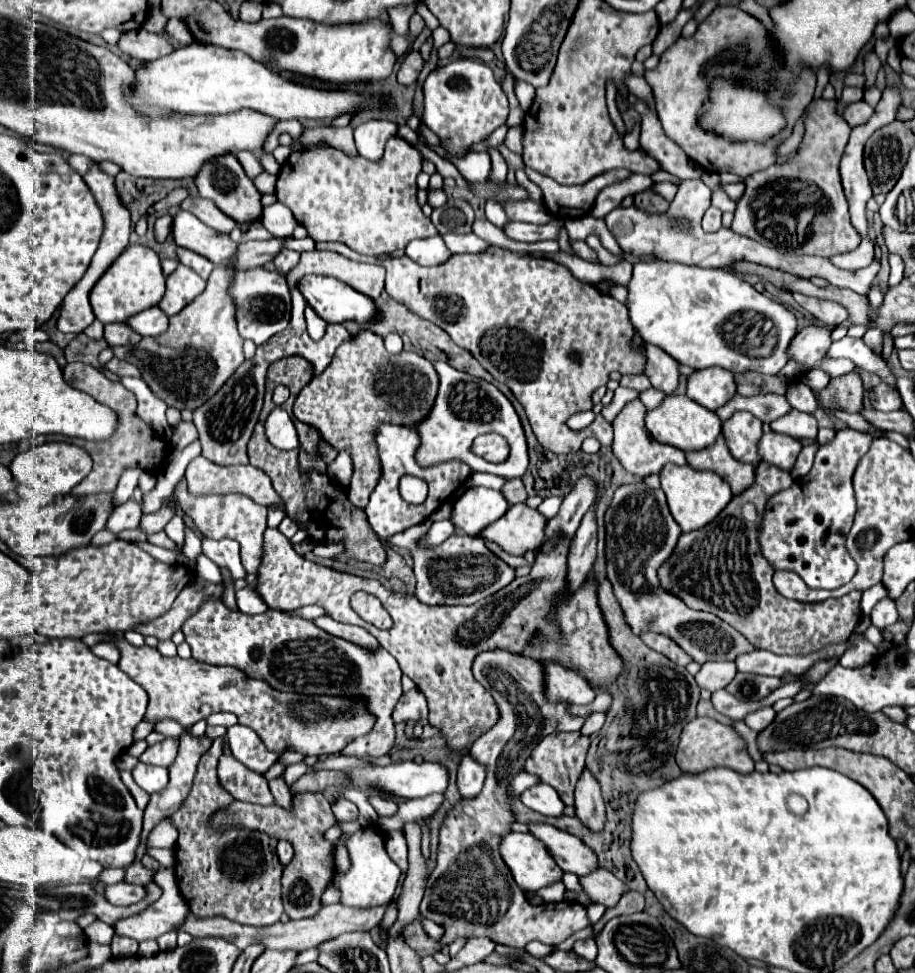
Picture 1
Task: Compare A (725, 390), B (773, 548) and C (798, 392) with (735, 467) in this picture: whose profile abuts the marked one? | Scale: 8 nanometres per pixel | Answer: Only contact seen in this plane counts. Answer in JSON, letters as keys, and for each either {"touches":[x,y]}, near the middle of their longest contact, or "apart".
{"A":"apart","B":"apart","C":"apart"}

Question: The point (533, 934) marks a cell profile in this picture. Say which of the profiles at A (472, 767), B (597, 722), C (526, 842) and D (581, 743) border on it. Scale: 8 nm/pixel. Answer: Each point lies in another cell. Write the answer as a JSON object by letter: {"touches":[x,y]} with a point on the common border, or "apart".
{"A":{"touches":[485,776]},"B":{"touches":[584,722]},"C":{"touches":[508,865]},"D":{"touches":[544,738]}}

